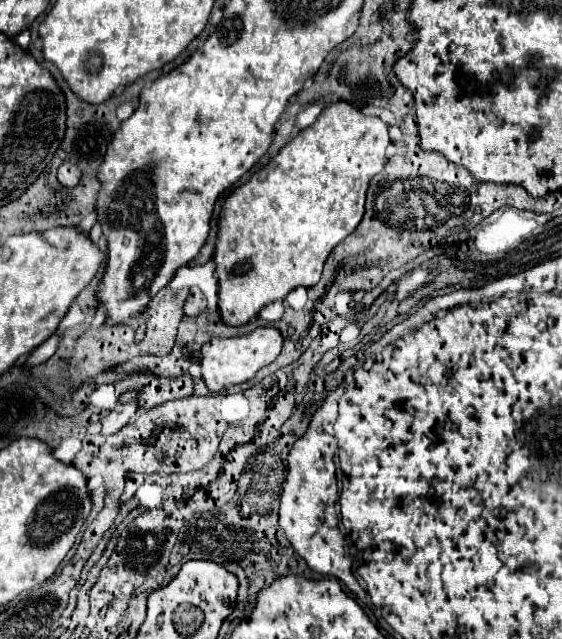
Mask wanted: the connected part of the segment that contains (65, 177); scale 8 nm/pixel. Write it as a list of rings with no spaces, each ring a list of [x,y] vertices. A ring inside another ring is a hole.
[[[63,164],[61,168],[59,168],[59,174],[57,174],[57,178],[59,178],[59,182],[63,184],[63,186],[77,186],[77,182],[79,182],[79,170],[77,170],[77,166],[73,166],[73,164]]]

